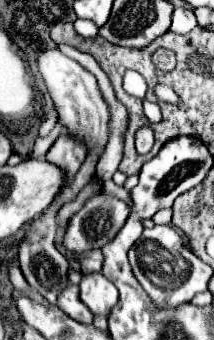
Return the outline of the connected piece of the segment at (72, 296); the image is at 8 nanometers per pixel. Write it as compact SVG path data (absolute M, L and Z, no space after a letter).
M67 286L61 294L59 294L59 302L57 306L71 316L73 320L81 322L81 324L93 324L93 314L91 310L79 300L79 286Z

